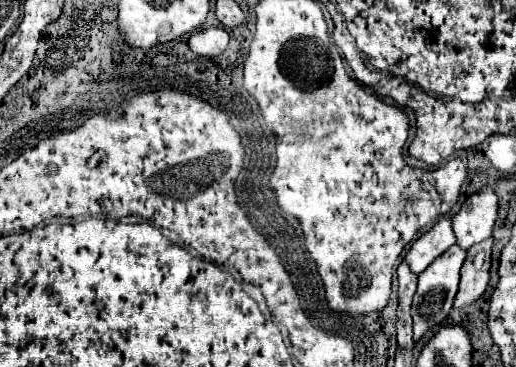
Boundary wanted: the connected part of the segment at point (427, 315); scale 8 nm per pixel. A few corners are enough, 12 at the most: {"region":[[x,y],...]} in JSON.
{"region":[[453,244],[419,274],[415,340],[441,324],[467,252]]}

